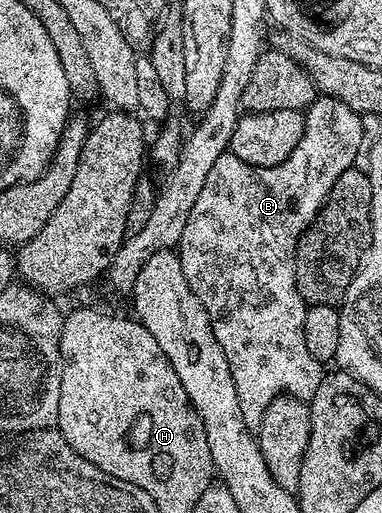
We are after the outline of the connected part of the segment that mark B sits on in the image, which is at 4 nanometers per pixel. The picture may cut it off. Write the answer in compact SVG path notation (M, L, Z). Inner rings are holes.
M317 95L316 100L306 109L304 117L306 135L304 139L292 151L290 158L280 164L280 167L255 168L246 162L242 162L242 158L238 158L230 150L222 153L218 158L218 162L214 162L214 166L210 166L210 174L206 174L206 186L202 186L202 194L198 194L198 202L194 202L194 210L190 214L190 222L186 224L186 230L182 230L182 238L178 245L182 274L186 274L186 282L190 282L190 290L194 290L194 294L202 302L204 309L208 311L208 317L214 330L214 338L218 338L218 346L222 346L222 350L228 359L230 374L245 413L252 414L252 412L260 412L263 408L270 407L272 399L275 396L282 395L283 392L289 392L290 395L297 396L295 399L300 402L311 401L312 395L316 393L322 378L326 374L325 369L320 369L323 368L321 361L316 360L314 354L310 354L310 350L306 350L306 338L304 337L306 301L301 296L300 291L296 289L296 249L301 236L308 231L312 221L320 213L320 208L330 194L334 182L338 182L340 175L357 163L356 155L359 154L360 143L364 140L363 122L365 123L361 113L350 110L350 106L338 102L332 96Z

